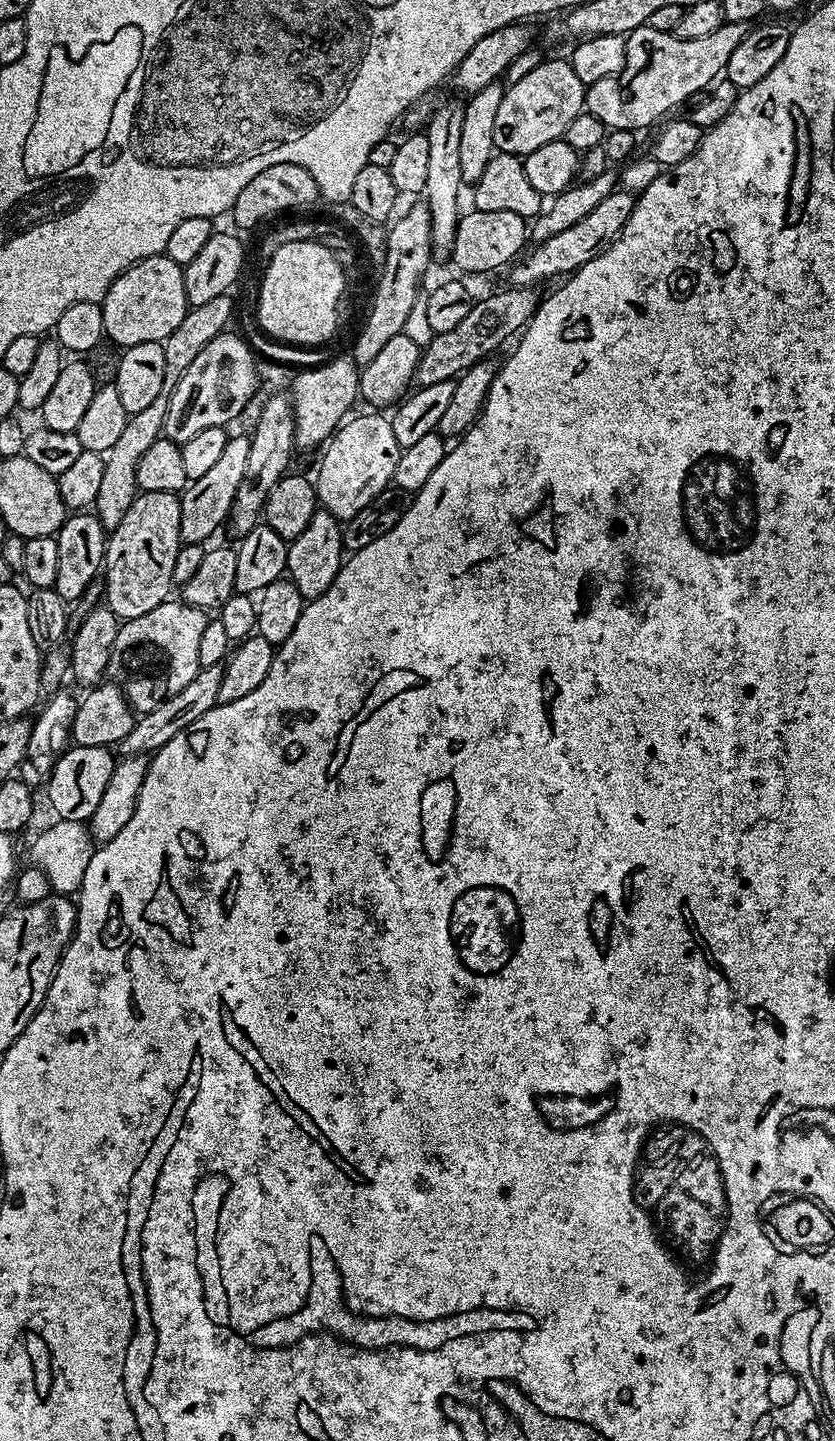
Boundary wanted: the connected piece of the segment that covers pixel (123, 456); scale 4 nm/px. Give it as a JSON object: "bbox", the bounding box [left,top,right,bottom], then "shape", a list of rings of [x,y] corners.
{"bbox":[94,294,232,530],"shape":[[[225,294],[220,298],[210,298],[210,302],[202,302],[202,306],[197,308],[189,307],[186,318],[182,318],[182,323],[178,325],[178,330],[170,334],[162,341],[164,353],[166,354],[166,378],[162,378],[162,390],[160,396],[146,406],[146,410],[131,413],[126,422],[126,430],[122,430],[118,442],[110,446],[110,450],[104,456],[104,469],[102,470],[102,483],[98,489],[98,498],[94,505],[94,515],[102,522],[106,530],[111,530],[126,518],[126,510],[135,502],[138,495],[136,487],[136,471],[138,462],[142,462],[142,454],[154,446],[156,440],[161,439],[164,423],[166,422],[166,410],[168,409],[168,399],[178,386],[182,374],[190,370],[190,362],[214,342],[214,338],[229,327],[228,319],[232,316],[231,295]]]}

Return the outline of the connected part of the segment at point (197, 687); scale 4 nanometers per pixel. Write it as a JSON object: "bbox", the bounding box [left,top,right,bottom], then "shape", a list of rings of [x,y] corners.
{"bbox":[119,664,224,757],"shape":[[[224,664],[201,668],[198,675],[190,678],[188,685],[178,690],[178,694],[170,696],[154,710],[137,715],[134,730],[130,730],[130,734],[126,734],[126,738],[122,738],[119,742],[119,755],[125,757],[155,754],[162,746],[166,746],[166,742],[170,742],[170,738],[174,738],[174,734],[182,734],[182,730],[186,730],[190,722],[198,722],[202,714],[206,714],[220,703],[218,689],[222,686],[223,673]]]}

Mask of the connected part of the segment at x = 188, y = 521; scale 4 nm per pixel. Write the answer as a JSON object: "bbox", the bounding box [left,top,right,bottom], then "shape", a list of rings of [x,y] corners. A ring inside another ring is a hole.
{"bbox":[180,435,250,544],"shape":[[[229,435],[222,455],[202,478],[191,481],[180,496],[180,539],[198,544],[208,542],[227,521],[228,511],[232,509],[234,494],[238,494],[238,482],[242,482],[242,473],[246,470],[246,461],[250,454],[250,439],[247,435]]]}

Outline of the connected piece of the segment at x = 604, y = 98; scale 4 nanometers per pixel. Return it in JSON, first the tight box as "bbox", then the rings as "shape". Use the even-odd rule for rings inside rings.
{"bbox":[586,22,749,130],"shape":[[[725,22],[714,34],[706,34],[706,38],[683,40],[671,32],[647,26],[636,28],[627,33],[624,41],[626,62],[622,70],[602,82],[587,85],[586,111],[602,121],[608,130],[641,130],[650,127],[655,120],[663,121],[671,108],[686,103],[695,92],[703,93],[723,73],[730,54],[734,54],[749,31],[747,24]]]}

